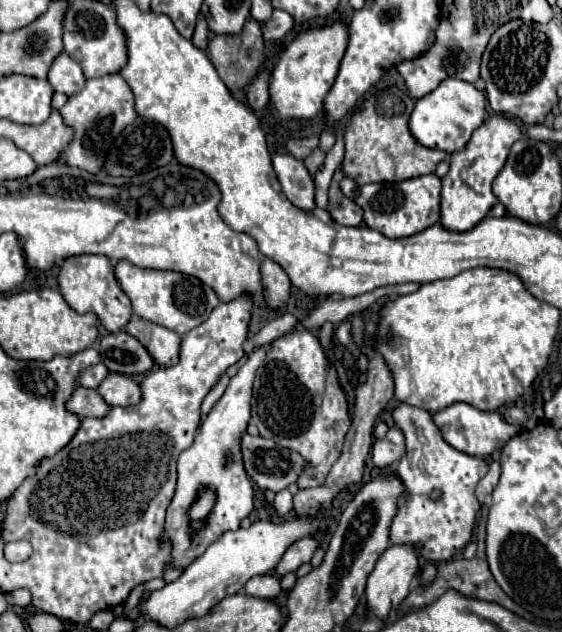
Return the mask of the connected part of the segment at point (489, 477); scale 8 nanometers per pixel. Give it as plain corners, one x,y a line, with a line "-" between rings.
492,462
490,464
490,470
488,474
478,482
476,486
476,498
482,502
486,494
490,494
494,490
494,486
498,484
498,478
500,478
500,462

